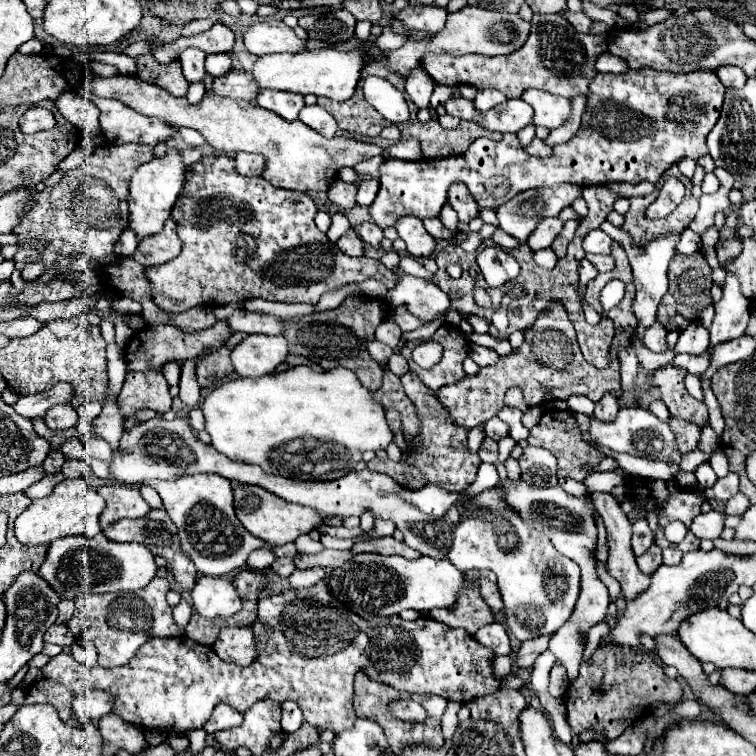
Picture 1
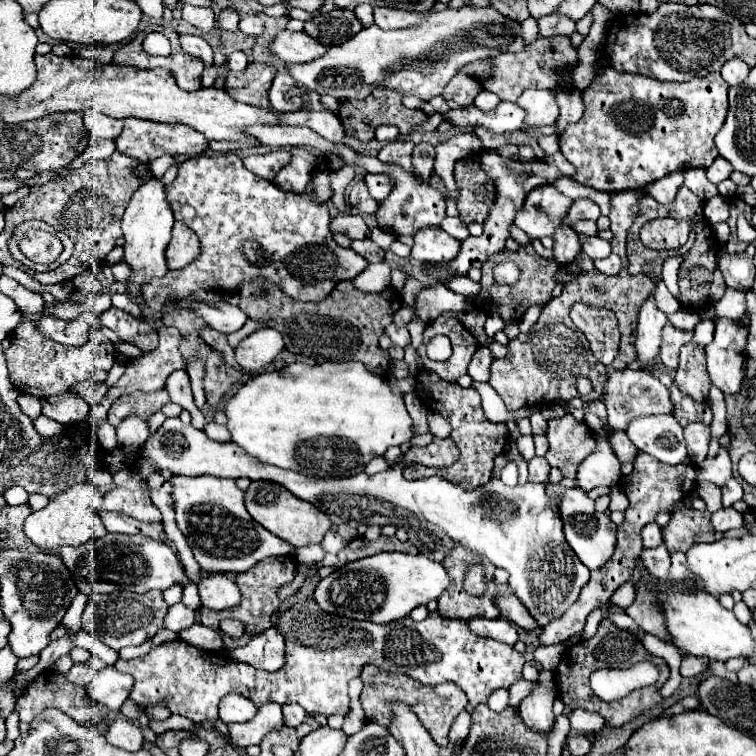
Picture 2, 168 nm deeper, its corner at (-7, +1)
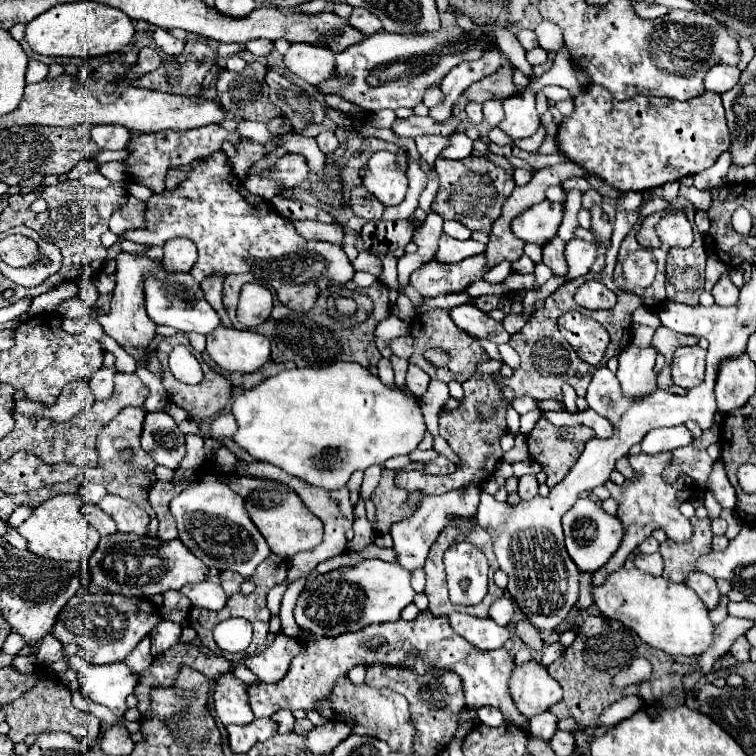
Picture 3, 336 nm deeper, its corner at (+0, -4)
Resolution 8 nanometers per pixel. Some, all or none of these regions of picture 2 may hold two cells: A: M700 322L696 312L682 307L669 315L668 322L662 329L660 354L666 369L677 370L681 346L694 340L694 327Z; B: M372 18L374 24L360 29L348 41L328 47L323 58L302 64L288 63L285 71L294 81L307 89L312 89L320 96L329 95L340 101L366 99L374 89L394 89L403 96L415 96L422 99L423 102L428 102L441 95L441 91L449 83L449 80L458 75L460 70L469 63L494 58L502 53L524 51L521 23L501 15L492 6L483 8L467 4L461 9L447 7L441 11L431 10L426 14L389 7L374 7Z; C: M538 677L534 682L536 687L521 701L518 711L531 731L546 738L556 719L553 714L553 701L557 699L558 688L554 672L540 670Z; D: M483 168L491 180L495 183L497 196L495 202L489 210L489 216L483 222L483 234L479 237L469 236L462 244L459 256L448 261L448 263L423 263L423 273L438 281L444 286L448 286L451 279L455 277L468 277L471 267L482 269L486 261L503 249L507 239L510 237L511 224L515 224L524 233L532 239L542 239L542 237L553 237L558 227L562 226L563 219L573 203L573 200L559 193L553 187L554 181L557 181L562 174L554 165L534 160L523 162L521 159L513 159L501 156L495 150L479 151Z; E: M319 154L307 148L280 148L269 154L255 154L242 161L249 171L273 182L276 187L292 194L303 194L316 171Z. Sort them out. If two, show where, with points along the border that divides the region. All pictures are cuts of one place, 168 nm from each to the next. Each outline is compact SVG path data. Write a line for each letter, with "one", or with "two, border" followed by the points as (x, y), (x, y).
A: two, border (667, 322), (678, 328), (693, 330)
B: two, border (424, 14), (418, 23), (405, 27), (383, 29), (374, 24)
C: one
D: two, border (552, 184), (535, 186), (526, 195), (522, 206), (516, 212), (513, 219), (514, 223)
E: two, border (290, 149), (290, 161), (271, 181)

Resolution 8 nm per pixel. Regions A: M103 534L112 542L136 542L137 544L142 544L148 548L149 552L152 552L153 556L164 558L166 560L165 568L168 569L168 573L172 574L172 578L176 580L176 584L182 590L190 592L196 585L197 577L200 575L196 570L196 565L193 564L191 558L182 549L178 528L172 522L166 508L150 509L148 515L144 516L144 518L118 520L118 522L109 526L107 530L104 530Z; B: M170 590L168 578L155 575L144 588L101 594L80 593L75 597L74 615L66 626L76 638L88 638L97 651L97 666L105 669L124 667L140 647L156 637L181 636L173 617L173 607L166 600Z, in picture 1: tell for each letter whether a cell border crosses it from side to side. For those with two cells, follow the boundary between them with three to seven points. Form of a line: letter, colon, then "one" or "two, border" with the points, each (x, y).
A: one
B: one

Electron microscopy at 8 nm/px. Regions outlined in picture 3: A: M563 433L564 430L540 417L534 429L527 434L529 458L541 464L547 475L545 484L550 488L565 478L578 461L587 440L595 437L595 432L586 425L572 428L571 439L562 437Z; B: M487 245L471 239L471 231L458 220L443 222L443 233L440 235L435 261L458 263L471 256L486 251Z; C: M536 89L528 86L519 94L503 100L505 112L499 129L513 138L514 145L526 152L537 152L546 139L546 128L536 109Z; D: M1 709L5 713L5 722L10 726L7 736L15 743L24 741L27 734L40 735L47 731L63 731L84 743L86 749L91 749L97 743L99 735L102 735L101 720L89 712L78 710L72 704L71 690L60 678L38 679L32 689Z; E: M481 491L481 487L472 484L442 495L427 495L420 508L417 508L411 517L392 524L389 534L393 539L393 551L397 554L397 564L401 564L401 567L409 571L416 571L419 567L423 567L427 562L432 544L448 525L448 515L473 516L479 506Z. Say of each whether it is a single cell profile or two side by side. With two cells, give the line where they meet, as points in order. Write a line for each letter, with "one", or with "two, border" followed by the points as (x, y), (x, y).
A: one
B: two, border (443, 233), (457, 239), (470, 239)
C: two, border (541, 124), (530, 136), (514, 139)
D: one
E: one

